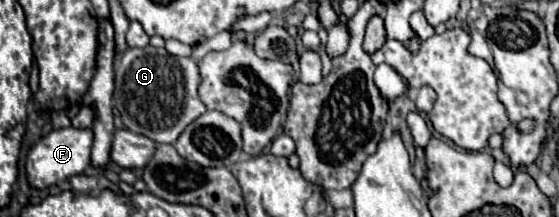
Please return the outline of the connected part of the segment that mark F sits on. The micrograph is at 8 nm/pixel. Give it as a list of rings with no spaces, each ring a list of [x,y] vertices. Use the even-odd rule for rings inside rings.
[[[65,127],[65,129],[53,129],[45,137],[41,137],[29,149],[29,155],[27,155],[27,161],[25,161],[29,185],[35,187],[35,189],[45,189],[45,187],[55,185],[55,183],[59,183],[59,181],[63,181],[71,175],[83,173],[85,167],[91,163],[91,143],[93,143],[91,129]]]

